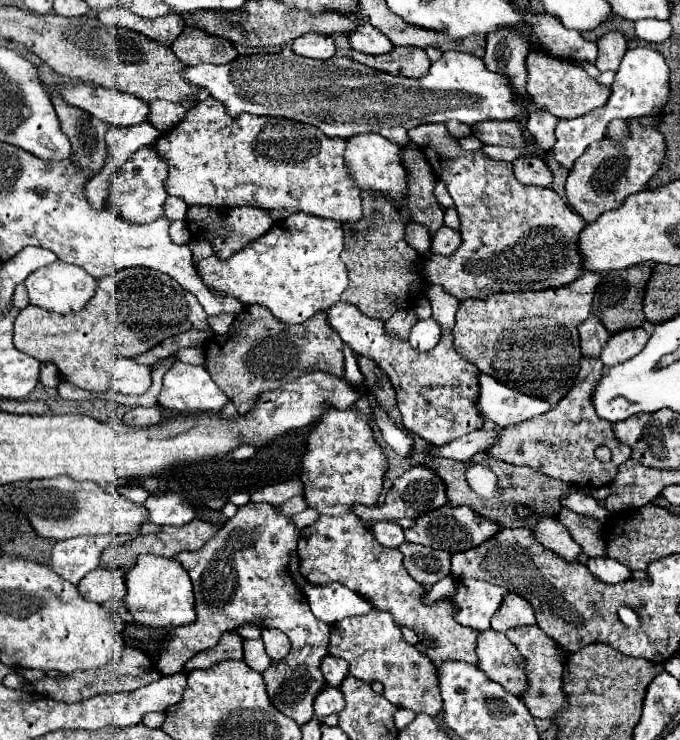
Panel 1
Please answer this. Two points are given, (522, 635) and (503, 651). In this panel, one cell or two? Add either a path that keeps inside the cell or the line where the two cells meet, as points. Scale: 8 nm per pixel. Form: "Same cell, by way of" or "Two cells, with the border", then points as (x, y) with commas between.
Two cells, with the border (505, 633), (510, 643), (513, 643), (514, 647), (517, 648), (518, 655), (522, 656), (523, 670), (525, 671), (528, 687), (521, 694), (521, 697)

